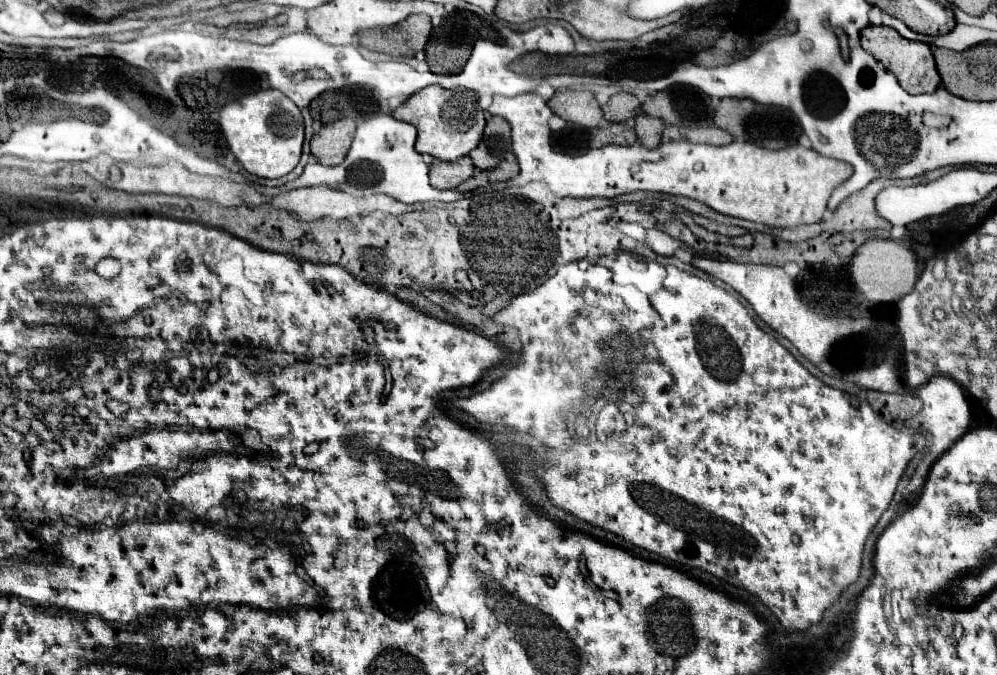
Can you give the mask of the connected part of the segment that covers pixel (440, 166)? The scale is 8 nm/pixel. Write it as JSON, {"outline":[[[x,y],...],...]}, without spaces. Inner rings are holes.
{"outline":[[[469,156],[459,158],[455,162],[433,160],[431,170],[429,170],[429,178],[435,188],[449,190],[449,188],[457,188],[461,182],[471,178],[473,172],[475,172],[475,168],[473,168],[473,162]]]}

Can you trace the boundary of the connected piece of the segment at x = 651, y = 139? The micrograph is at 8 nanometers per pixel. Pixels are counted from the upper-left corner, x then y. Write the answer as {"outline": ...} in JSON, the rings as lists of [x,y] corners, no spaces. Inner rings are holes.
{"outline":[[[641,114],[635,118],[635,132],[637,132],[639,142],[645,148],[655,148],[661,142],[663,128],[665,128],[665,124],[659,118],[653,118],[647,114]]]}

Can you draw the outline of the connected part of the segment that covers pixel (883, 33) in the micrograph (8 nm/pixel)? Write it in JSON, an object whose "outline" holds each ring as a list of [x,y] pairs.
{"outline":[[[867,26],[861,30],[861,46],[865,52],[877,58],[909,94],[929,94],[939,88],[939,72],[935,68],[935,60],[927,44],[905,40],[899,32],[887,26]]]}

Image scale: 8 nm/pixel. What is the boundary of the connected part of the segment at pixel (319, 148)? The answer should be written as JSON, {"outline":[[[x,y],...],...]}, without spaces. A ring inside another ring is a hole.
{"outline":[[[341,118],[323,126],[311,140],[311,154],[325,166],[337,166],[345,160],[355,136],[355,120]]]}

